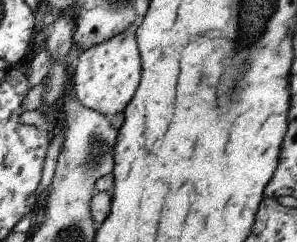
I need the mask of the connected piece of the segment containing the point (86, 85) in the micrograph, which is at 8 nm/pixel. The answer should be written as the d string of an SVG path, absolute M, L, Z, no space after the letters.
M144 18L136 20L128 30L102 43L98 47L82 51L71 68L71 87L75 97L90 110L114 117L124 112L132 102L141 82L141 53L137 47L136 30Z

